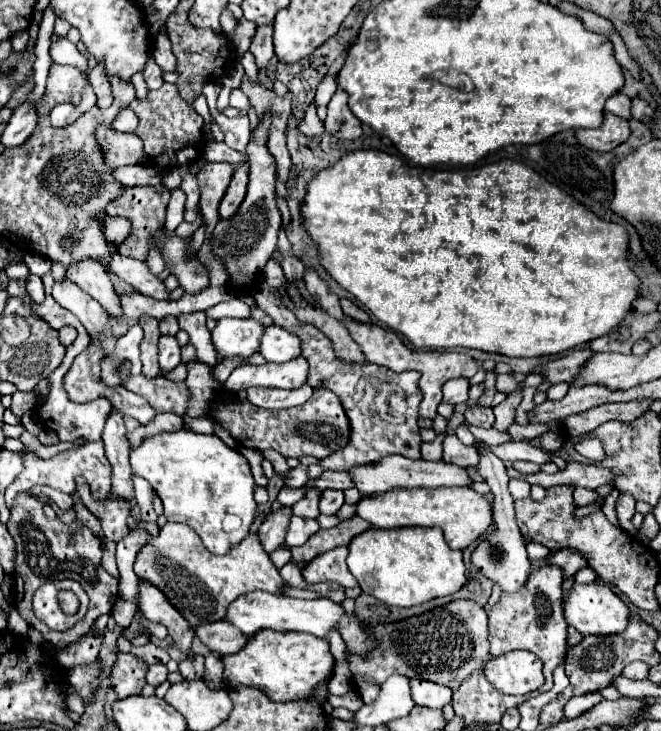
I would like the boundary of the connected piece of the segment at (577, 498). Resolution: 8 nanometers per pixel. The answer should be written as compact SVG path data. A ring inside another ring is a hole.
M576 488L574 490L574 504L576 506L588 506L588 504L600 504L600 506L604 506L604 498L596 490Z

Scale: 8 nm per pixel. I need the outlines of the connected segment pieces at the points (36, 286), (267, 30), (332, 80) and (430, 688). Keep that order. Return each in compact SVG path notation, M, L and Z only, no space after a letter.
M31 274L26 282L26 290L30 298L37 304L44 301L44 285L40 277Z
M272 24L268 26L260 26L252 38L252 46L250 52L256 58L256 66L262 70L262 66L268 66L268 62L274 56L274 48L272 48Z
M326 76L320 84L318 84L318 88L316 88L316 106L326 106L328 104L328 98L336 92L336 76Z
M414 678L414 680L410 680L410 686L412 686L412 700L418 706L444 708L452 700L452 690L442 686L442 684L434 684L434 682Z

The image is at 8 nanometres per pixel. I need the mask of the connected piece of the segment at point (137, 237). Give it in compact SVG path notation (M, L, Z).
M156 184L156 186L126 187L122 190L122 194L118 198L114 198L114 200L108 202L108 206L106 206L108 214L126 216L132 222L130 240L118 246L120 254L126 254L126 256L136 258L136 260L146 260L146 256L148 256L148 238L150 238L152 232L156 232L156 230L160 230L164 226L168 200L170 200L168 190L160 184Z

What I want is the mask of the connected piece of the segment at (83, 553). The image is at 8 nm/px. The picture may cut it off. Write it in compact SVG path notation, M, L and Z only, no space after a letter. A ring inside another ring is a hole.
M20 492L10 508L10 520L8 520L8 532L16 542L16 568L14 568L14 606L18 608L20 616L32 626L36 628L46 644L62 650L72 642L78 642L90 628L90 624L102 616L102 614L110 614L116 598L118 598L118 582L106 574L106 570L100 566L100 558L102 558L102 540L98 536L94 536L86 526L78 526L76 522L72 524L64 524L60 518L56 520L48 520L44 516L44 502L38 500L38 496L30 494L30 492ZM70 534L74 534L74 540L70 542ZM64 578L72 578L76 582L82 584L82 588L86 590L88 598L90 598L90 608L88 614L82 618L82 622L78 622L76 626L72 626L66 632L54 632L50 630L44 622L40 622L34 612L32 612L32 596L34 592L46 584L46 582L54 582L54 580L64 580Z

